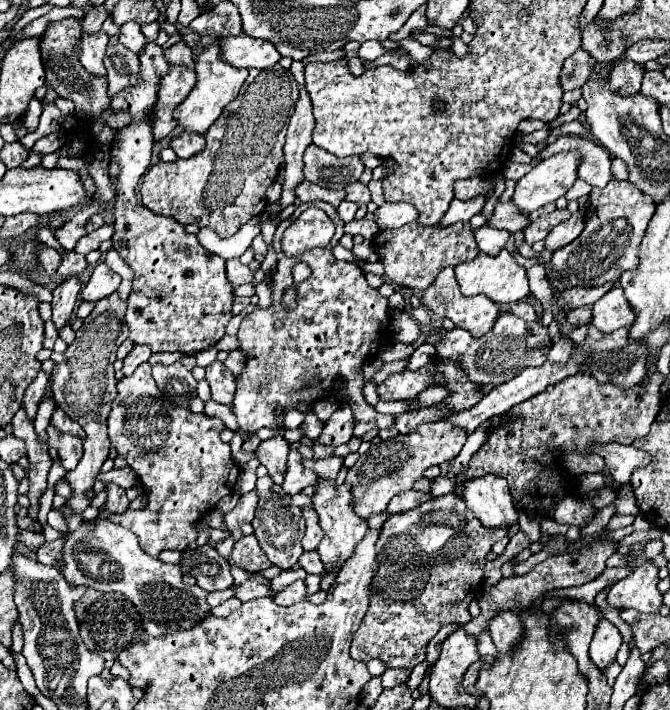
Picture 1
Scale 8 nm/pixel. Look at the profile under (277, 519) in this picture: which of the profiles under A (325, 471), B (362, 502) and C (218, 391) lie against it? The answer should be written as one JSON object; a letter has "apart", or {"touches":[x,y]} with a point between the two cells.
{"A":"apart","B":"apart","C":"apart"}

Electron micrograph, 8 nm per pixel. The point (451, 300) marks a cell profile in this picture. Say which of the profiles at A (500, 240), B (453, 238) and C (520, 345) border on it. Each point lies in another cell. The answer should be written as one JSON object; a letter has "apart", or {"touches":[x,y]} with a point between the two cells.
{"A":"apart","B":{"touches":[437,275]},"C":{"touches":[483,333]}}

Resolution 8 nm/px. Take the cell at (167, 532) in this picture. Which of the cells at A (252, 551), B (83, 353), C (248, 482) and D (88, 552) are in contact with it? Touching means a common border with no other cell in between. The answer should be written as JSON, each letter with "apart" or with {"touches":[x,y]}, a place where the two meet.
{"A":"apart","B":{"touches":[108,414]},"C":{"touches":[237,478]},"D":{"touches":[130,531]}}

